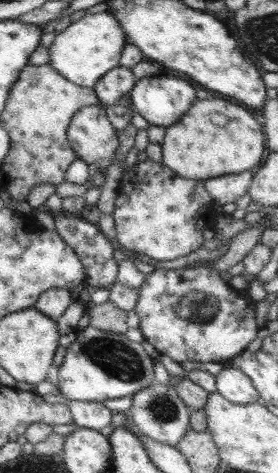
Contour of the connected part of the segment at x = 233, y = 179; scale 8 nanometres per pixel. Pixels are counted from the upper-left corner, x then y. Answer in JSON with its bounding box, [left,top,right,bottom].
[204,171,252,205]

